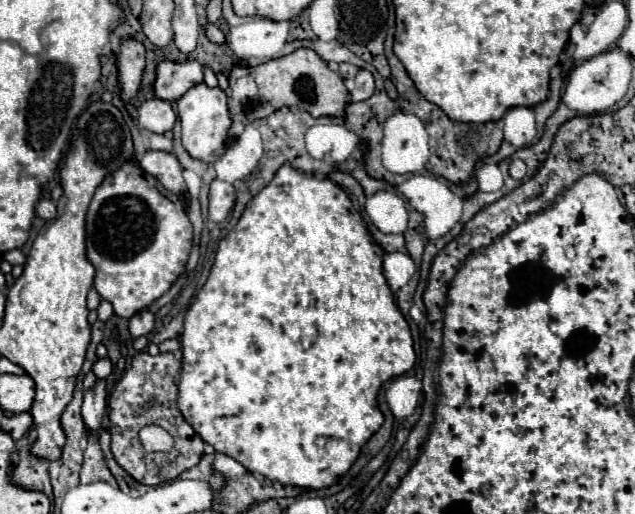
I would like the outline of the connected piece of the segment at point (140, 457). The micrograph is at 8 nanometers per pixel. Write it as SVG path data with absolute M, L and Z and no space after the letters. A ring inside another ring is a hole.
M141 352L133 358L131 368L115 382L111 394L109 394L109 420L111 420L111 450L117 460L117 464L131 474L137 482L157 486L165 484L169 480L175 480L181 472L195 466L203 456L205 442L201 436L185 422L183 414L177 408L177 382L181 372L181 360L167 352L151 356L149 352ZM147 424L157 424L163 430L167 430L175 446L171 452L145 452L145 448L139 442L139 430Z

